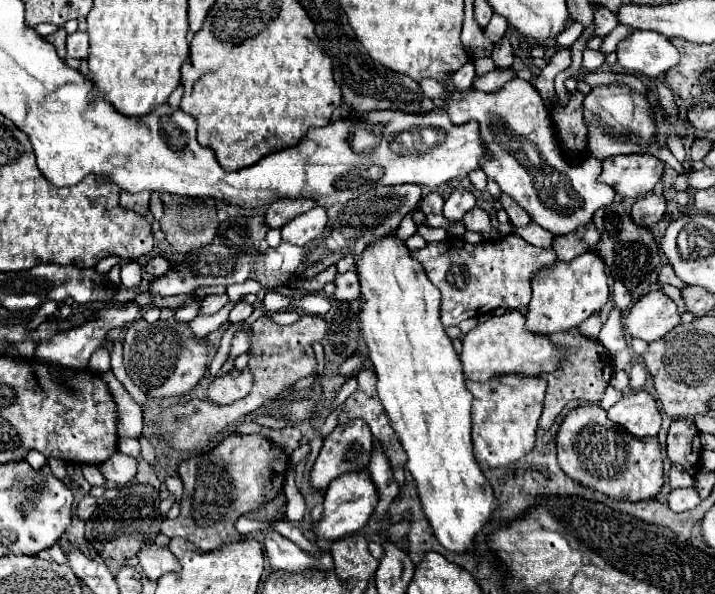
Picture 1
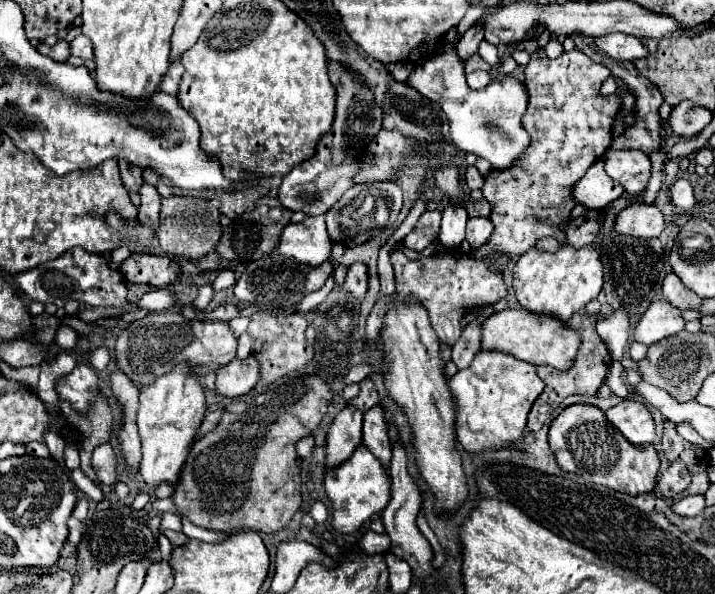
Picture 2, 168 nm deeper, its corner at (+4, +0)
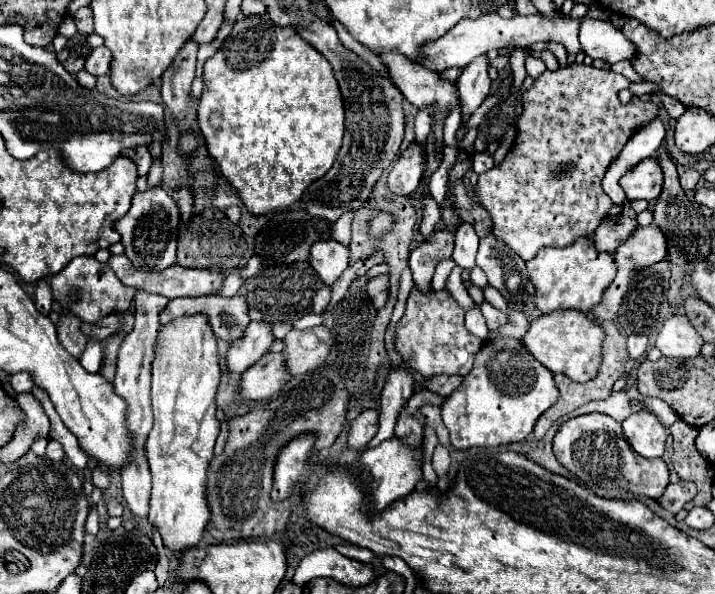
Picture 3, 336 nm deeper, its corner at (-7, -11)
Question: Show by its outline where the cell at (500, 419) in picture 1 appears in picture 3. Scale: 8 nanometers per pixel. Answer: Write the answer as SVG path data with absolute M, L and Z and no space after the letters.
M492 339L478 351L472 371L462 385L446 397L442 419L450 431L452 445L460 451L470 447L500 447L522 443L534 429L538 417L558 401L552 373L522 347L520 339Z

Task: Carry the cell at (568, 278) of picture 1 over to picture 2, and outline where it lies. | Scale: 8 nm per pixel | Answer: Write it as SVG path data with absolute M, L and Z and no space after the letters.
M561 244L557 252L545 252L531 248L525 252L513 268L513 290L521 308L537 314L555 314L567 322L569 316L595 300L603 288L603 264L593 246L573 248Z

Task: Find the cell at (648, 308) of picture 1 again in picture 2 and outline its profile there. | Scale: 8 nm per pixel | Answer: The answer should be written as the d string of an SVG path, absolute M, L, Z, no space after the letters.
M657 300L643 314L641 322L633 332L633 338L649 346L653 342L659 342L663 338L669 338L681 332L683 326L685 326L685 320L681 316L681 310L673 308L667 300Z

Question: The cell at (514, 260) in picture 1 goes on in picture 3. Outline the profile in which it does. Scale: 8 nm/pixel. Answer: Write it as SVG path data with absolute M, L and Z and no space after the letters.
M412 287L407 301L404 317L396 325L396 341L394 351L402 357L402 361L422 373L424 377L434 375L468 375L474 365L476 353L482 347L482 341L472 335L465 327L465 311L447 291L416 291Z

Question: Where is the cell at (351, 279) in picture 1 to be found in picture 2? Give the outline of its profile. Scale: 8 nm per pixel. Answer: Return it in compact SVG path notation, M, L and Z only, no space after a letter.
M355 262L355 264L351 266L351 270L347 272L347 278L345 278L343 286L345 286L355 298L363 298L365 292L367 292L367 264Z

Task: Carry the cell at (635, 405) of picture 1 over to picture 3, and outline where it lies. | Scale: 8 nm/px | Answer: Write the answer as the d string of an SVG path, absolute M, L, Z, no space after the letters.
M636 411L622 421L622 431L632 449L642 457L662 457L666 449L666 429L650 411Z

